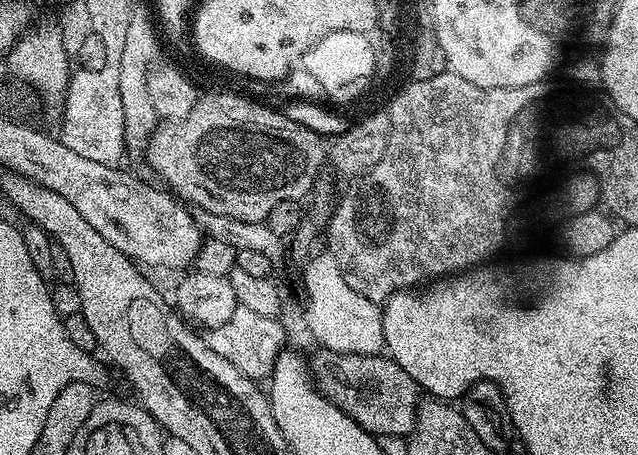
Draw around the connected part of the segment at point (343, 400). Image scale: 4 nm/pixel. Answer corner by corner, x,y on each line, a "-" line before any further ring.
321,349
311,357
311,376
317,392
376,438
408,438
417,428
417,407
423,397
422,390
415,379
411,379
411,375
407,375
407,371
388,356
333,353
329,349

